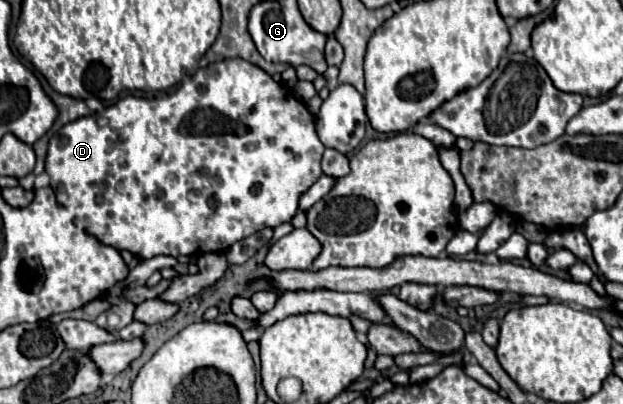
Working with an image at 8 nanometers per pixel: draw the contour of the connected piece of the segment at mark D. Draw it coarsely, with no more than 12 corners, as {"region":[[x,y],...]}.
{"region":[[257,65],[67,123],[45,171],[101,243],[227,251],[323,175]]}

